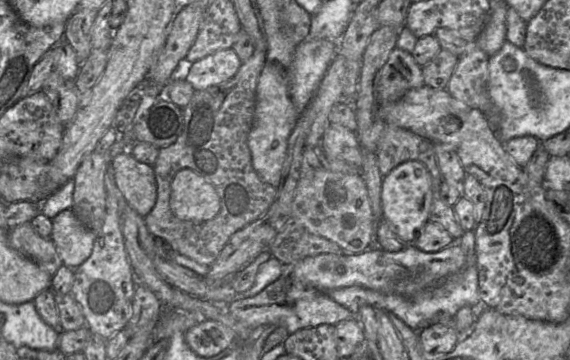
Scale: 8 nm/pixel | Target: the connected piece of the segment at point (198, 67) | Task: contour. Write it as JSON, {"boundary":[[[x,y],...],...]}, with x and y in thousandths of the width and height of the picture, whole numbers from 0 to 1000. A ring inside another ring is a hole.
{"boundary":[[[396,133],[342,169],[326,197],[311,194],[307,214],[323,214],[342,253],[356,250],[404,222],[423,178],[414,144]]]}

